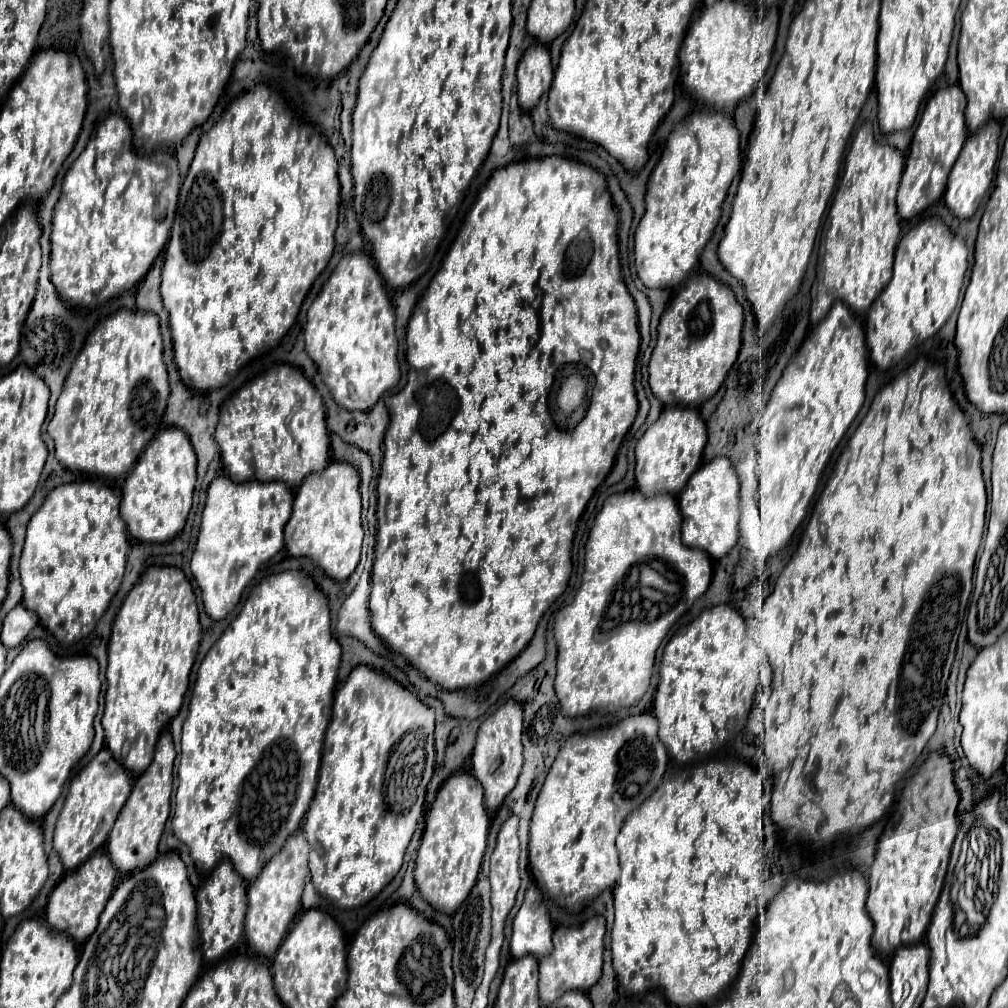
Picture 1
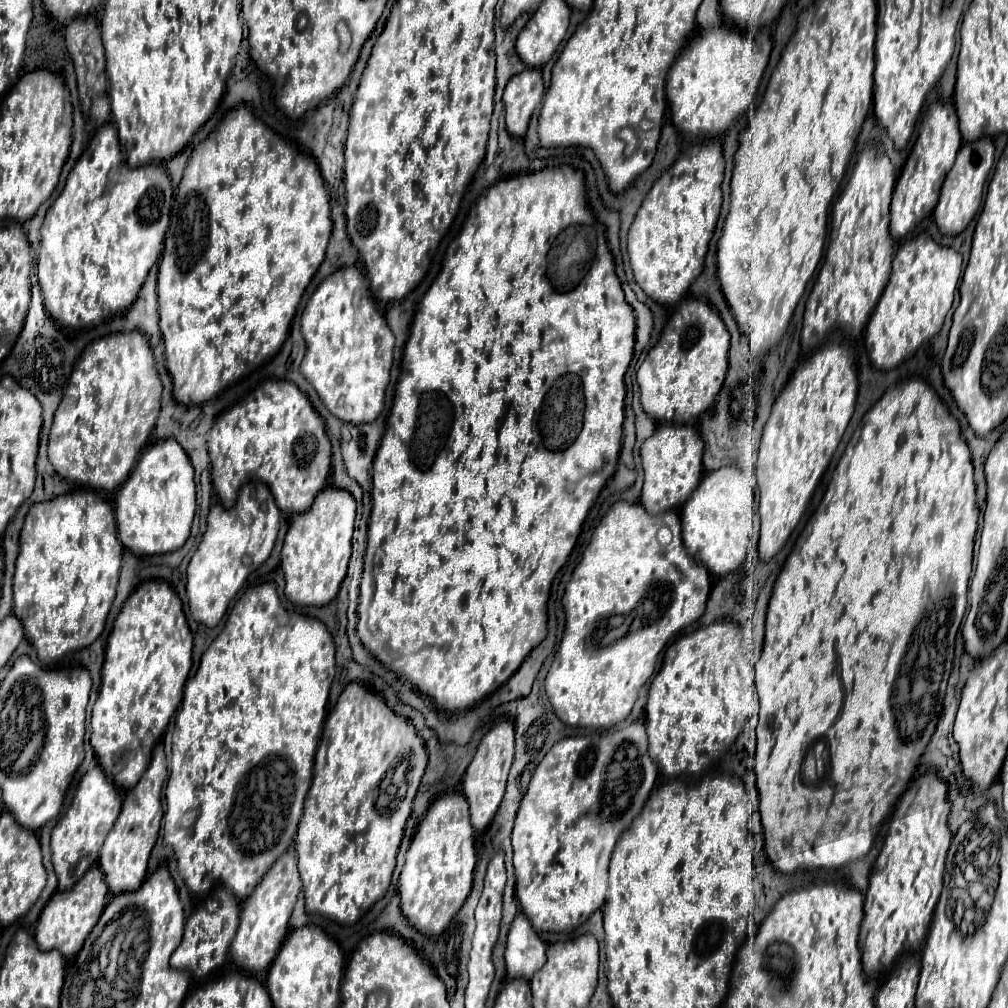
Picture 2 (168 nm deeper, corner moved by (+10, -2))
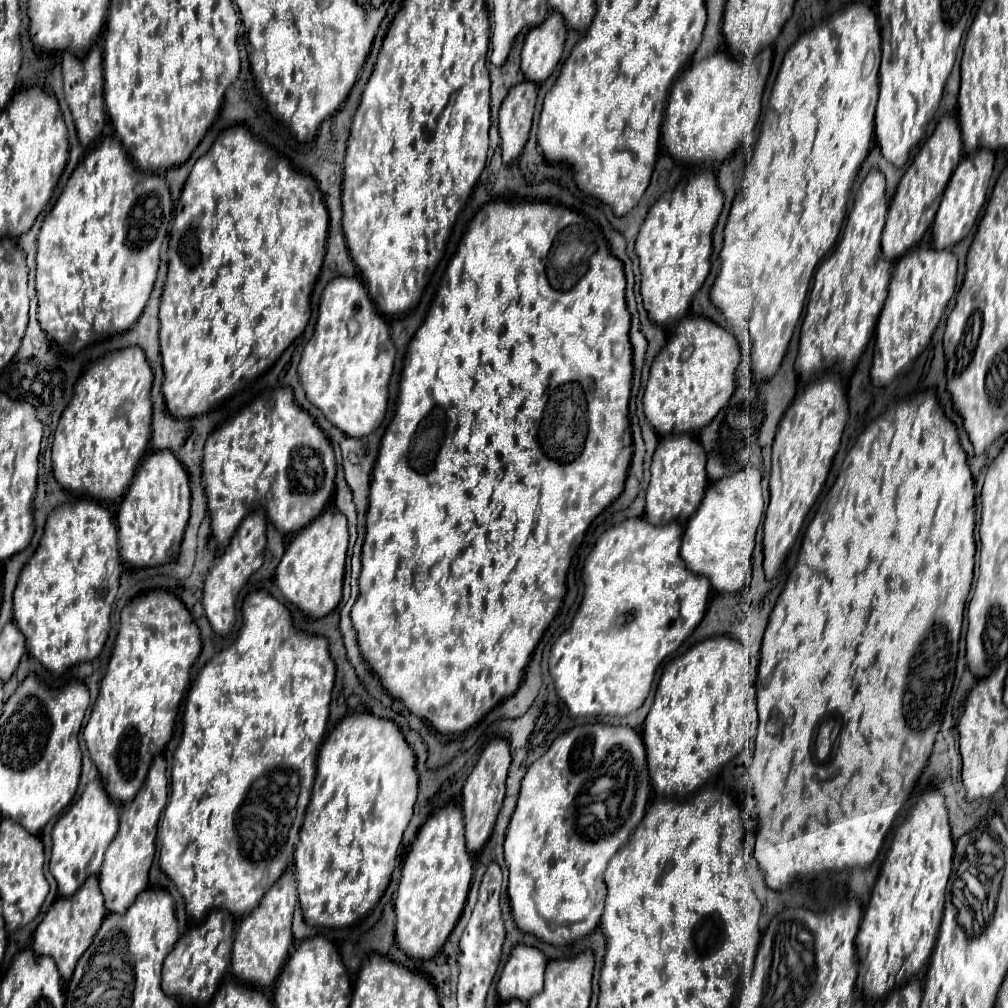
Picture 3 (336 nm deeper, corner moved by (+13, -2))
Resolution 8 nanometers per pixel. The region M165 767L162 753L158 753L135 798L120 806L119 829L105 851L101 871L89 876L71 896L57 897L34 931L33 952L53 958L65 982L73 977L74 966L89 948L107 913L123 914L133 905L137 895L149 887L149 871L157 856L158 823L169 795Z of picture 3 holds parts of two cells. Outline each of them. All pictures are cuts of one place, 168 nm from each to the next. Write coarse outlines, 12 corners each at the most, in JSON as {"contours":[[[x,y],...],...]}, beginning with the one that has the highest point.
{"contours":[[[162,753],[98,873],[108,913],[123,914],[149,887],[158,823],[169,795]],[[98,875],[57,897],[33,952],[68,982],[107,913]]]}

